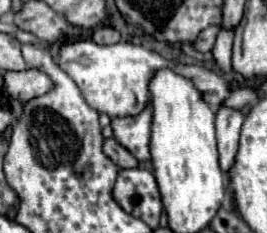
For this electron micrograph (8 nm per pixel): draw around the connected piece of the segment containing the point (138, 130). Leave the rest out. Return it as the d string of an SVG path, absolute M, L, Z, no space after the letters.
M147 106L137 116L125 116L125 118L113 118L111 128L115 140L133 152L133 156L139 162L149 160L149 136L151 136L151 114L153 110Z

